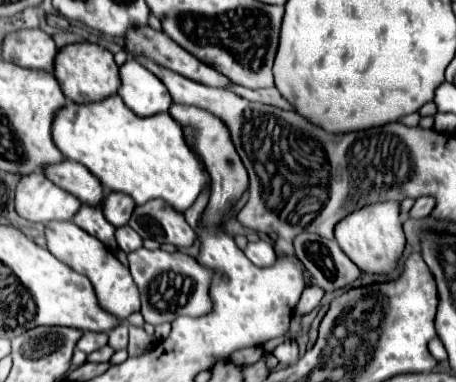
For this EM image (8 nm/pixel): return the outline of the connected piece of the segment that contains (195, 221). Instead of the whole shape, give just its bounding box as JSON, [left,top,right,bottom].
[183,189,209,229]

